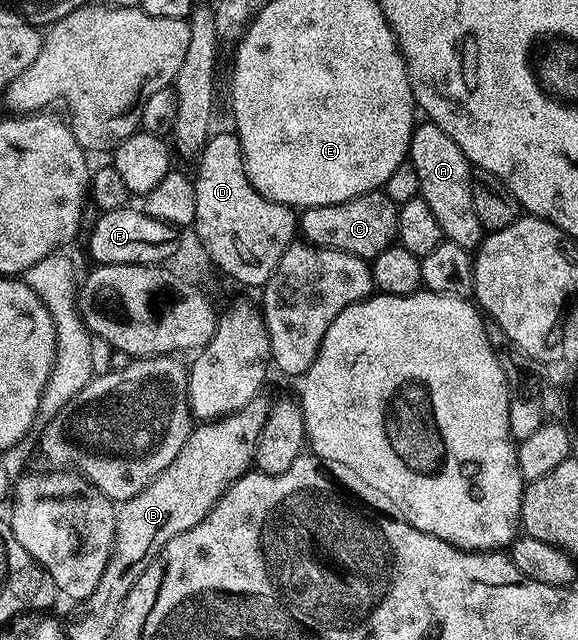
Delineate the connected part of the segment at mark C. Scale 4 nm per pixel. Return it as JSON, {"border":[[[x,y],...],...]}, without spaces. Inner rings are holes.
{"border":[[[383,189],[372,190],[338,204],[307,207],[299,215],[298,230],[303,241],[308,244],[371,260],[396,242],[399,211],[400,207],[384,194]]]}

